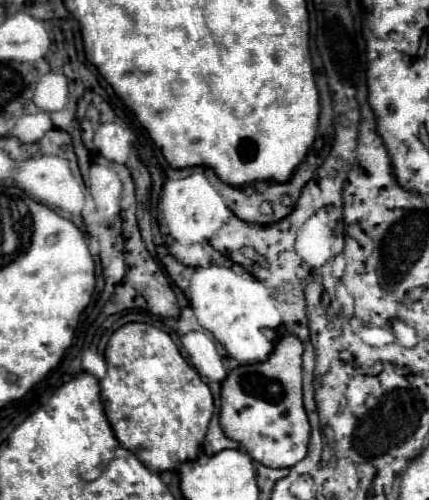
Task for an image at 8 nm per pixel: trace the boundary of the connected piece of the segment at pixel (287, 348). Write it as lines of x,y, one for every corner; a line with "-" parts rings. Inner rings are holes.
295,335
281,337
267,361
233,369
221,385
221,429
267,467
293,467
307,455
311,427
303,407
301,355
303,343

